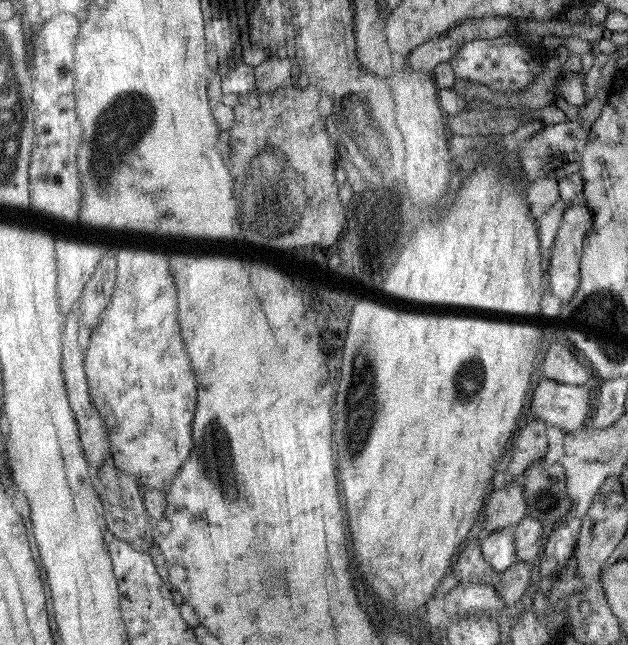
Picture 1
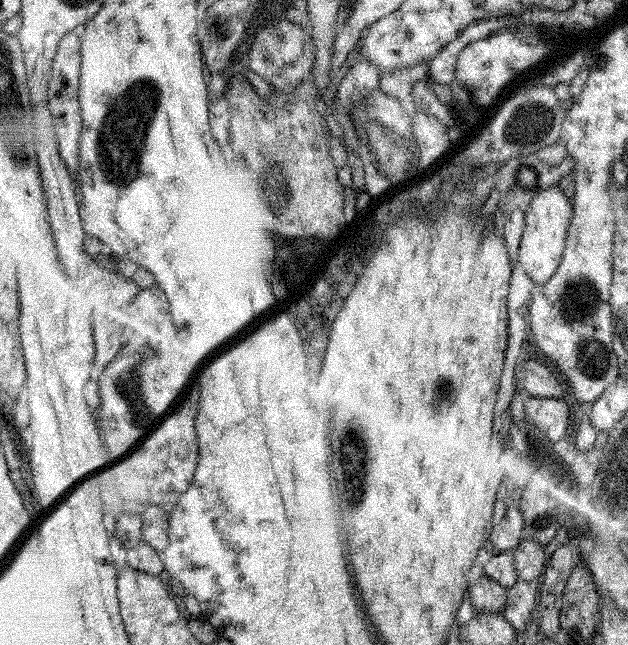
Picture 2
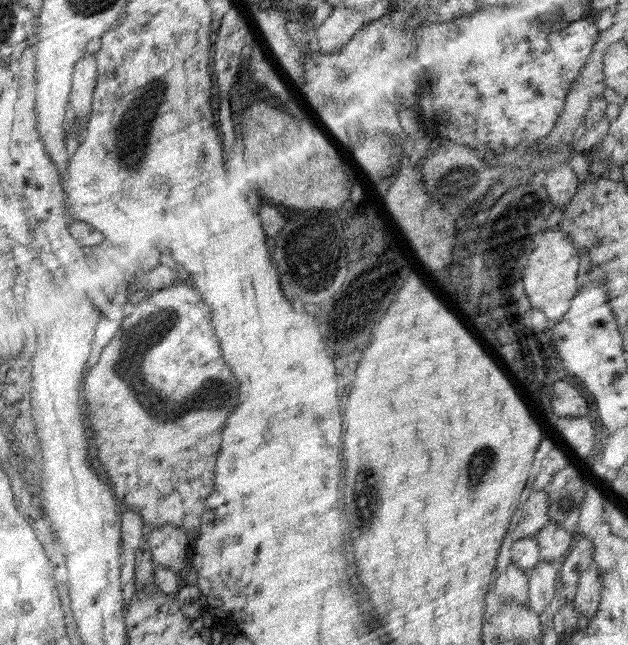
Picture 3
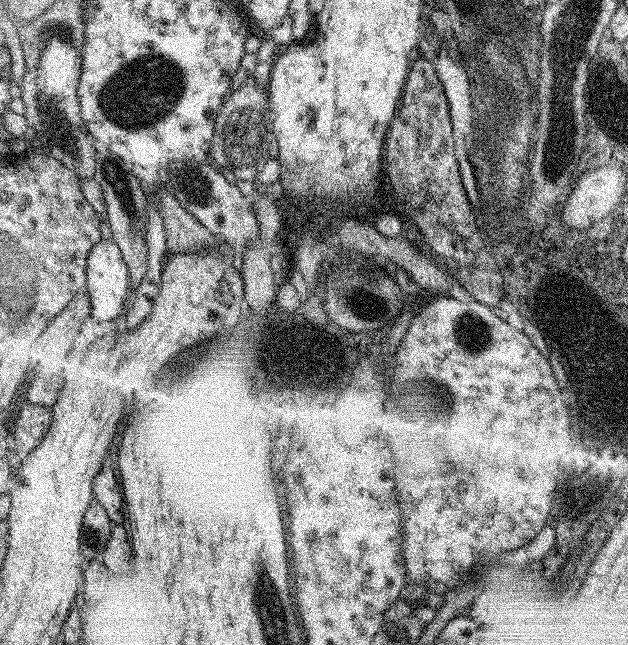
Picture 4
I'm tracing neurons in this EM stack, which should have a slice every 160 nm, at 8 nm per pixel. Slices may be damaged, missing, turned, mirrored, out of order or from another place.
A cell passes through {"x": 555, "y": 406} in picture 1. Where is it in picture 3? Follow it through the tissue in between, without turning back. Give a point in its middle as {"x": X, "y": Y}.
{"x": 578, "y": 430}

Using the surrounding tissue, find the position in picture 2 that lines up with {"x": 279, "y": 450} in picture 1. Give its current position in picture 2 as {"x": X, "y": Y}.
{"x": 279, "y": 452}

